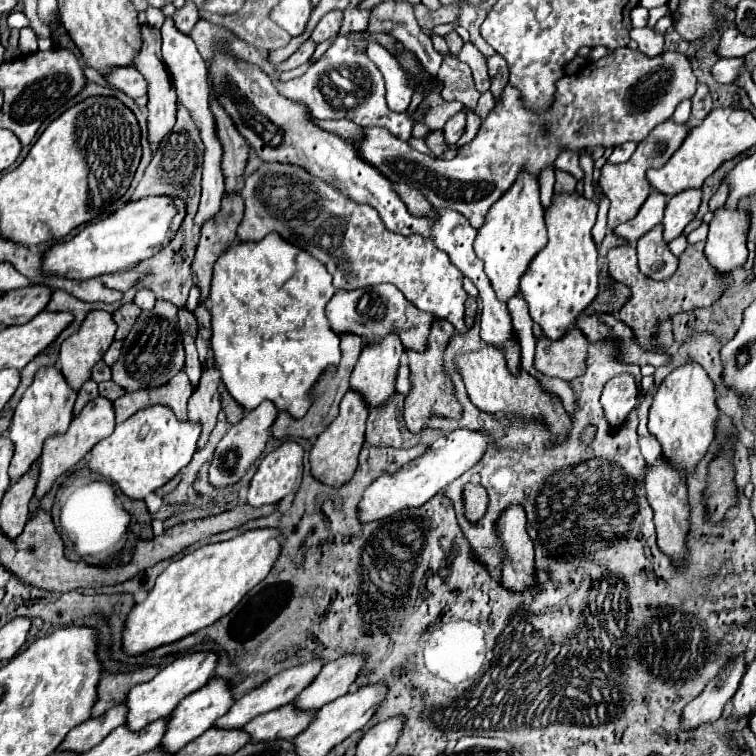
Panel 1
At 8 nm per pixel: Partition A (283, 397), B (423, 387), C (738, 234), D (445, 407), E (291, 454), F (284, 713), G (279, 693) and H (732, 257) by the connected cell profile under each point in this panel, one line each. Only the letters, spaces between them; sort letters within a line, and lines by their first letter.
A
B D
C H
E
F
G

